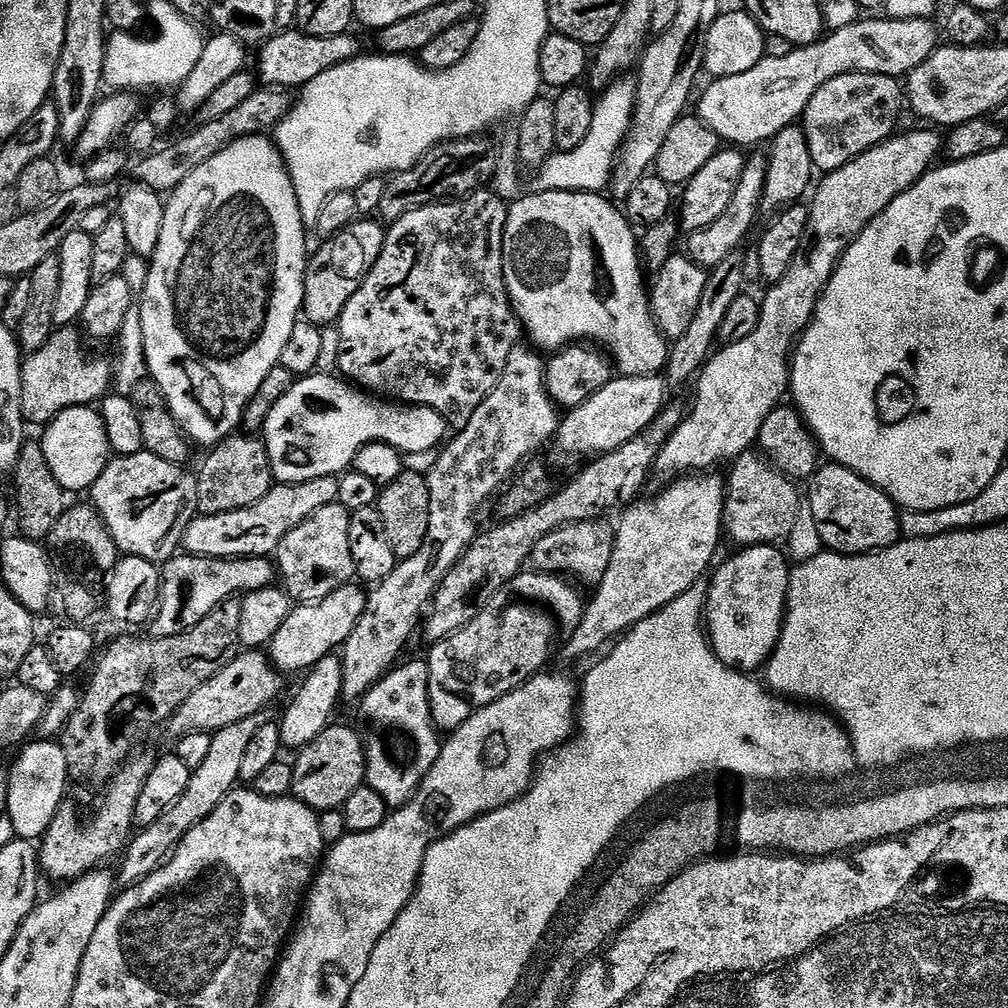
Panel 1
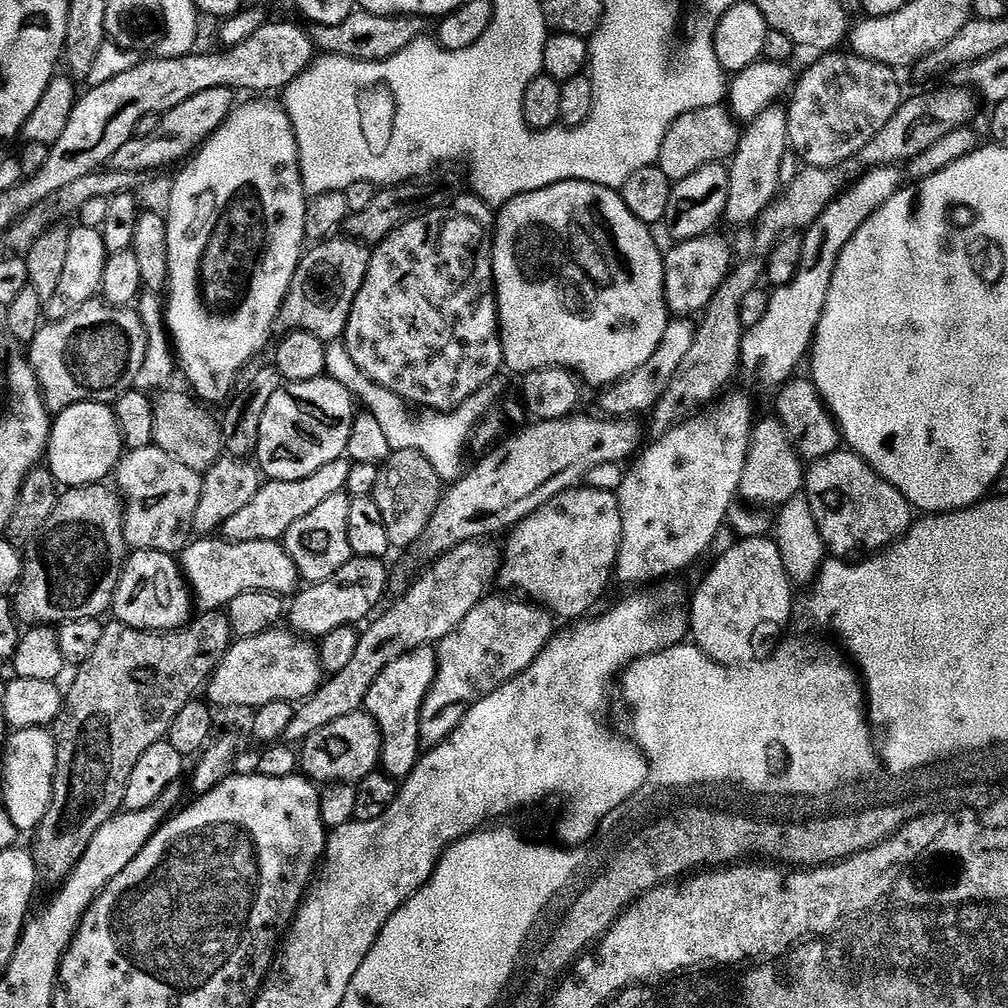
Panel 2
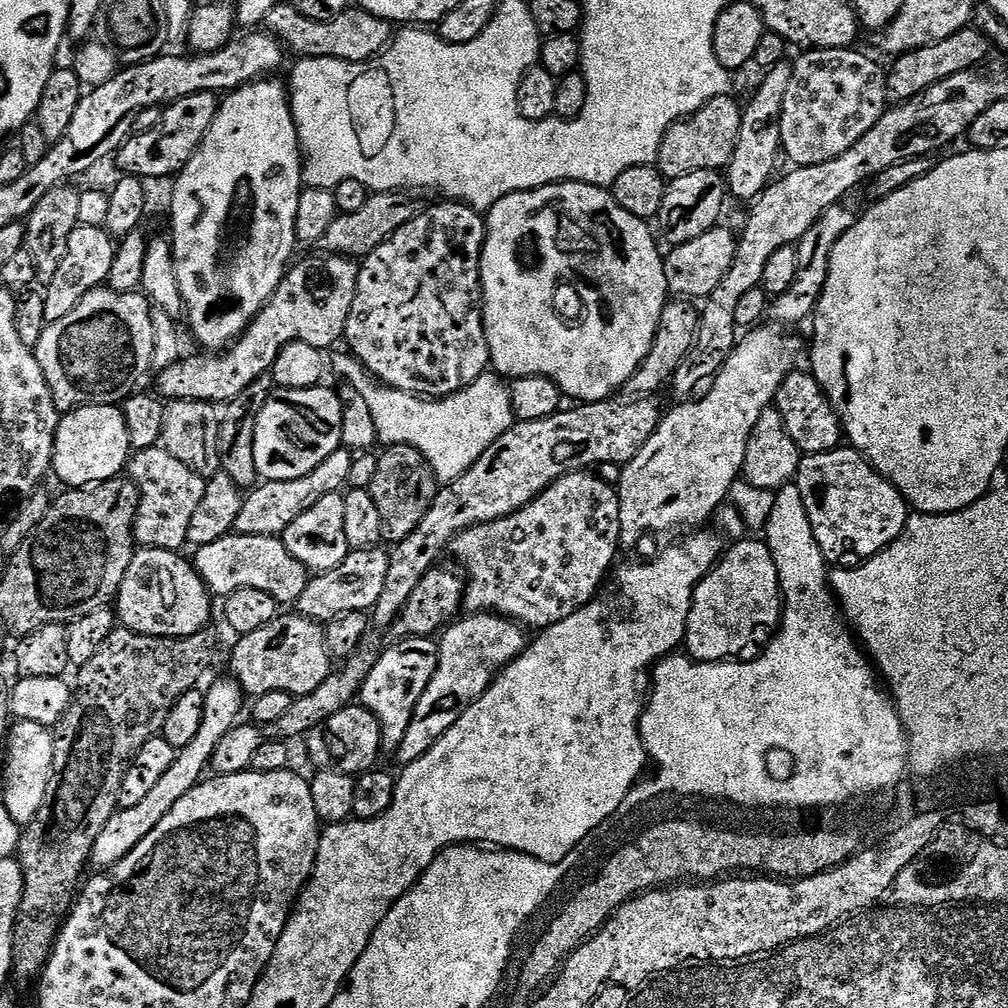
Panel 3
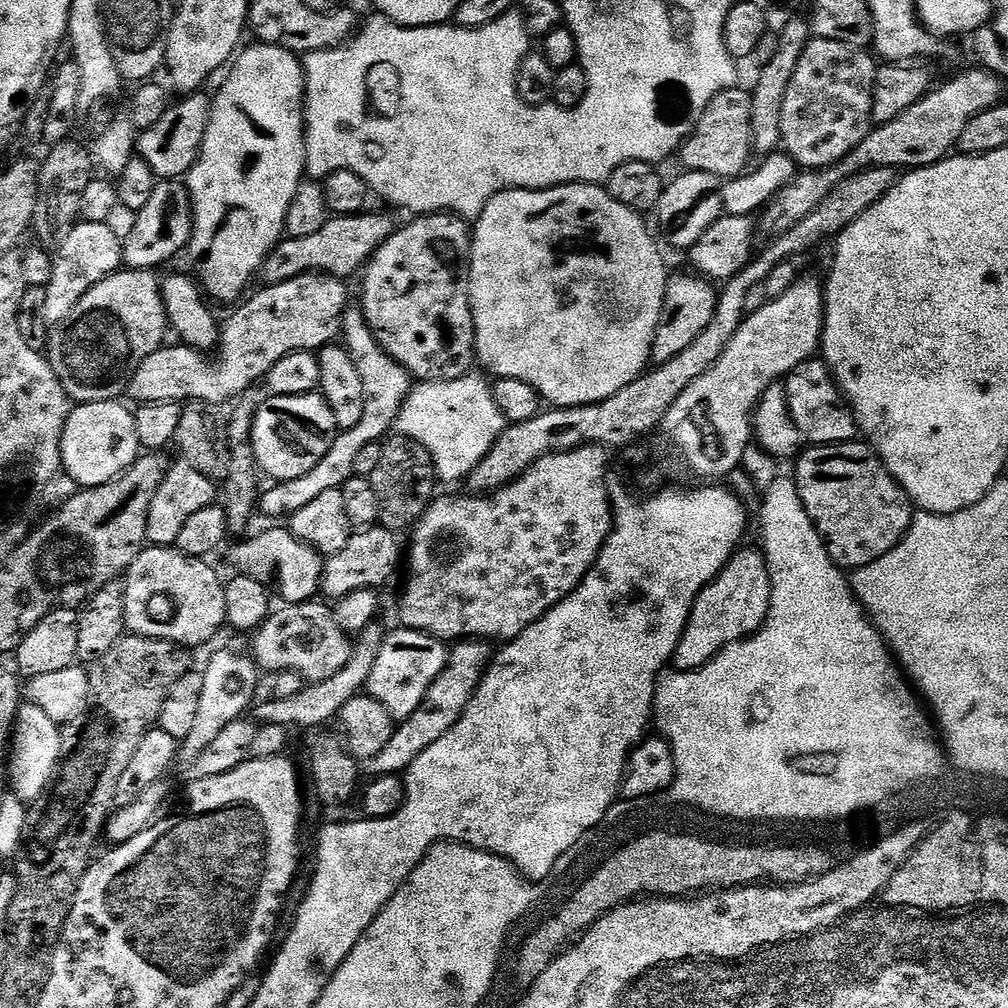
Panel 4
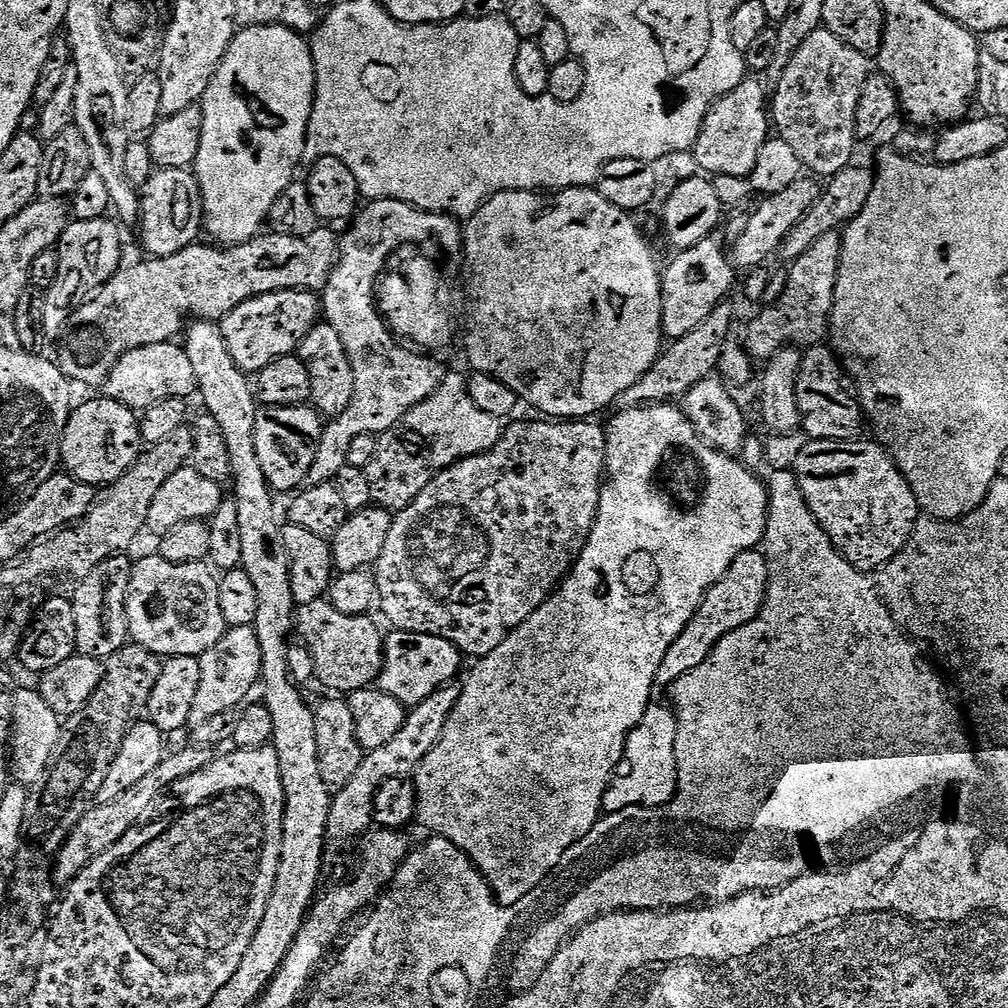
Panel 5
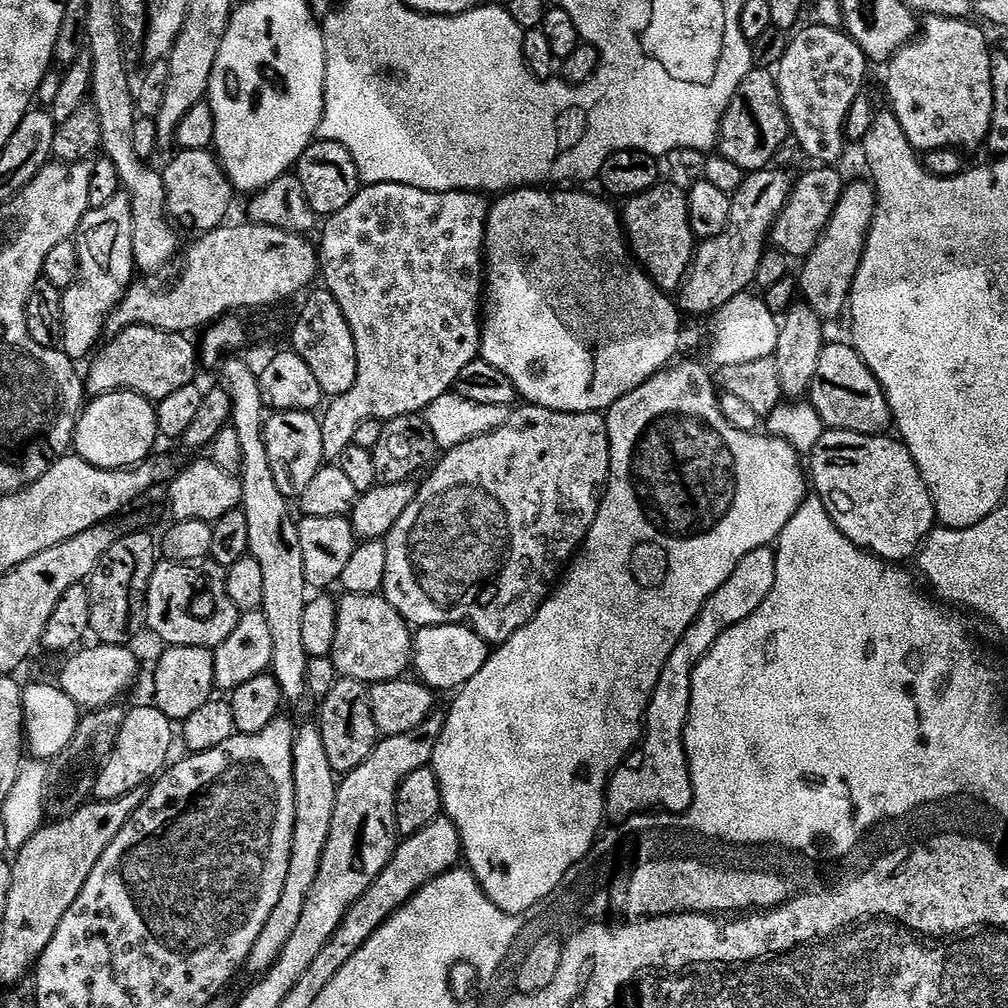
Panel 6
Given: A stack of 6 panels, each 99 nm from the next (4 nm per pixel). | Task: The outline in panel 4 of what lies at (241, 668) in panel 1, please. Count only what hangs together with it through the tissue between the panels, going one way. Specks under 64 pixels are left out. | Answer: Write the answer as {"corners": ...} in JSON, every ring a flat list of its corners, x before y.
{"corners":[[309,602,289,604,273,611,268,621,256,629,251,655,257,665,269,674,294,670,302,674,305,682,317,684,326,678,334,678,338,670,346,666,352,657,353,641,349,633,338,626,335,611,327,603]]}

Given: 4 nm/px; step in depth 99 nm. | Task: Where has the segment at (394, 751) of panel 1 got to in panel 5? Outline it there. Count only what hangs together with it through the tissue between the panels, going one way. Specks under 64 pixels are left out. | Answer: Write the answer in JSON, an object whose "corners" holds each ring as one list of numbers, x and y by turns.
{"corners":[[389,631,384,641,384,669,378,687,406,706,426,702,440,688,451,685,460,668,462,654,449,640,434,634]]}

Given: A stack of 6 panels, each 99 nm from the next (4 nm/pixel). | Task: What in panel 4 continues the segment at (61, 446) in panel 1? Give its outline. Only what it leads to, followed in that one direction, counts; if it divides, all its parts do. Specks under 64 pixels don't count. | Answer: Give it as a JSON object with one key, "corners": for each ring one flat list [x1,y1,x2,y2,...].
{"corners":[[103,400,93,404,76,404,69,411,62,434,60,458,63,471,81,489,97,488,123,474,136,457,141,455,138,426,133,409,123,408,123,403]]}

